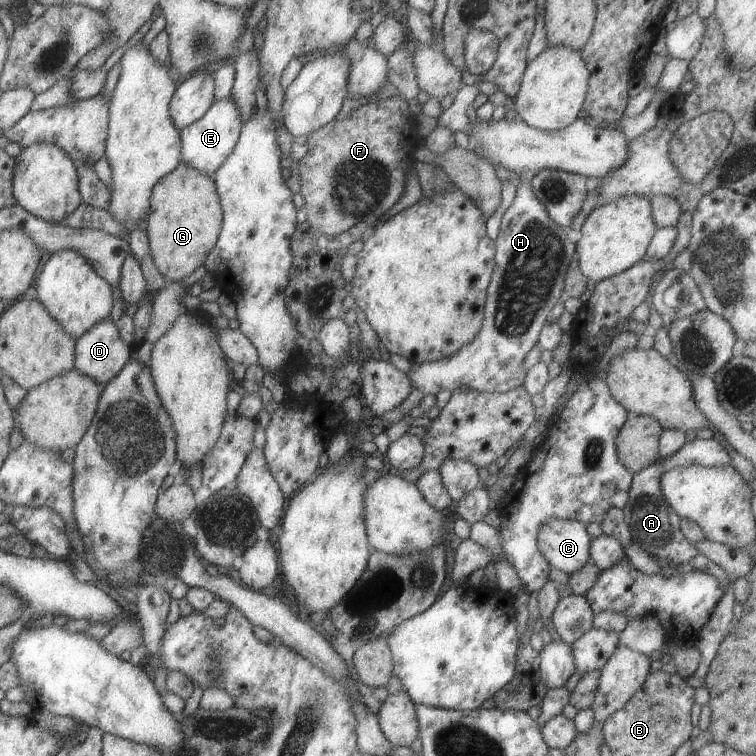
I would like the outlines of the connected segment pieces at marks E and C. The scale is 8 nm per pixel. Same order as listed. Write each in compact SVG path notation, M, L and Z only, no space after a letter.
M230 97L215 100L202 118L179 130L180 160L198 172L213 177L215 170L223 165L224 160L233 151L241 126L242 121L235 102Z
M551 518L537 534L537 548L552 569L568 576L590 561L591 538L578 521Z

